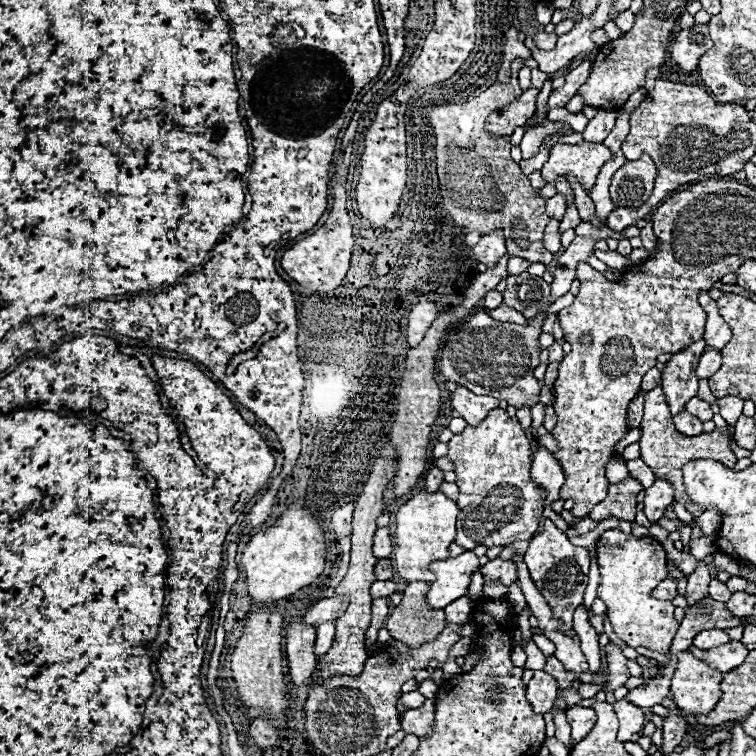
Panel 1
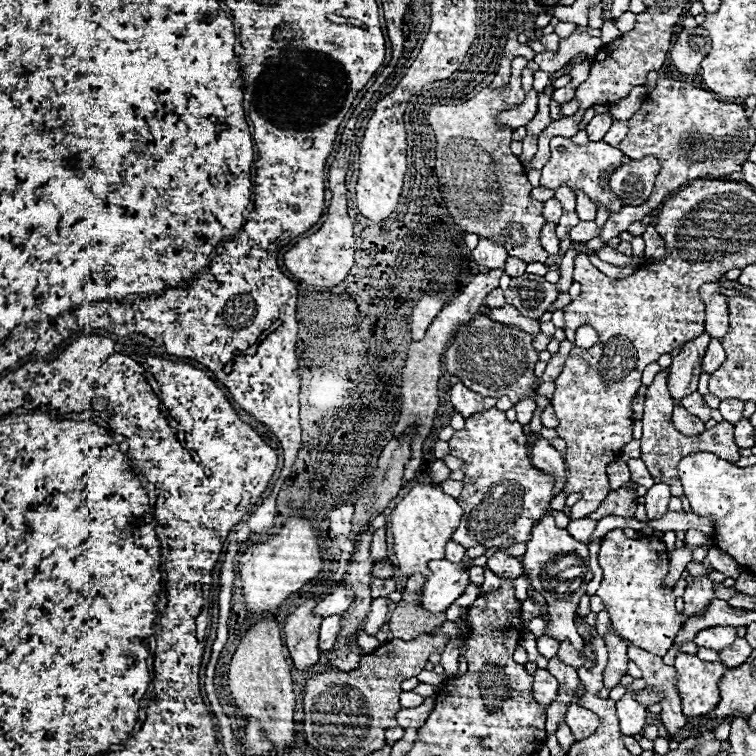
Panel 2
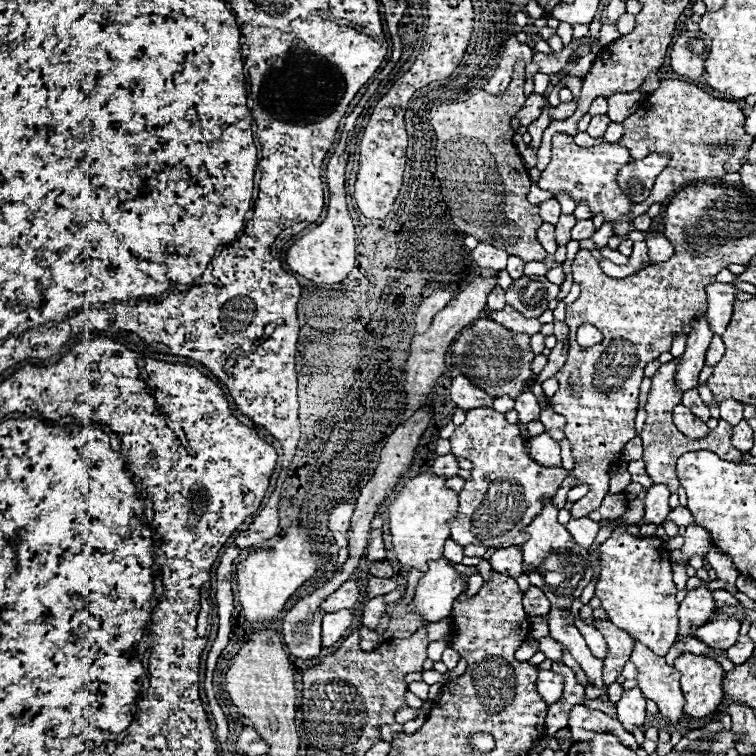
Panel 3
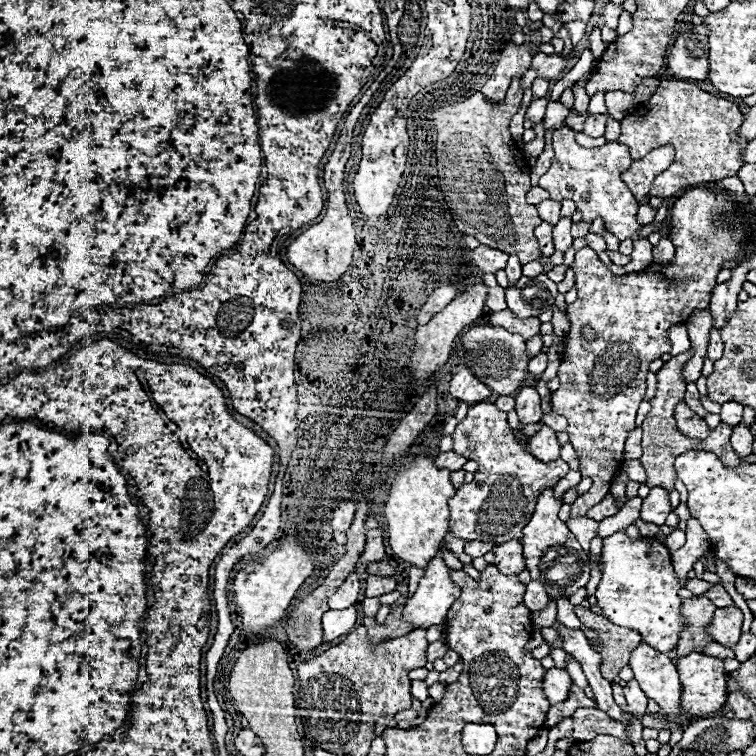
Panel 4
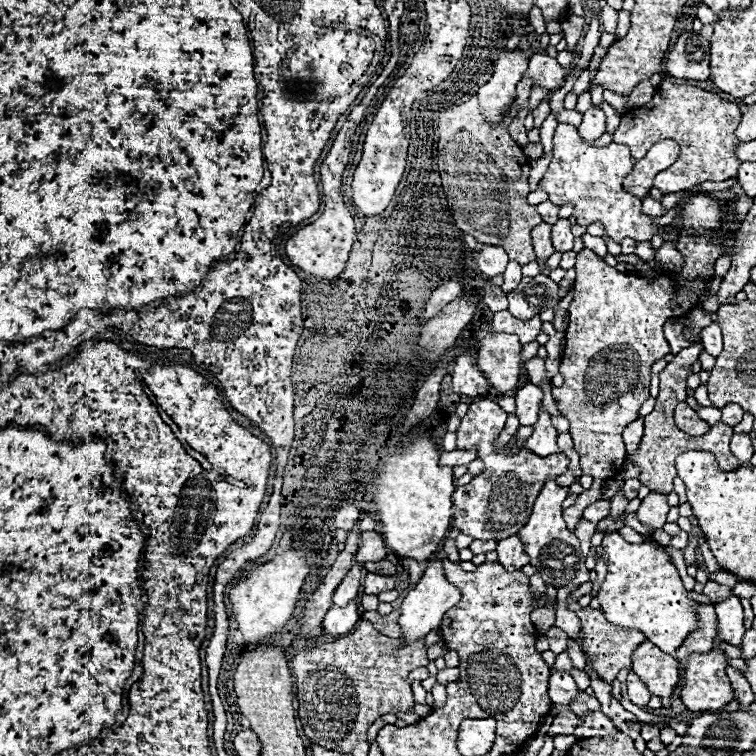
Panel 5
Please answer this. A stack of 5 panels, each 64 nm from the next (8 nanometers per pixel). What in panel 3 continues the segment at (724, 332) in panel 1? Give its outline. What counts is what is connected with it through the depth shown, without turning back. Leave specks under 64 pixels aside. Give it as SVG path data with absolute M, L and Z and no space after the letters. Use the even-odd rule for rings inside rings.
M712 282L710 286L706 286L706 298L708 298L706 320L710 324L710 330L722 336L732 316L732 302L736 300L736 288L732 284Z

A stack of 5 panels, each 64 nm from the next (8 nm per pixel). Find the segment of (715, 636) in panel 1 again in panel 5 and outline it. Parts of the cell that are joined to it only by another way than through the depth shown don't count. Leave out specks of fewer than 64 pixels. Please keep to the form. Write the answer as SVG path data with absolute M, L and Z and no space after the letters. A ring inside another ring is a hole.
M732 594L724 602L716 604L716 616L718 616L718 634L726 644L738 646L744 636L744 610L740 600Z

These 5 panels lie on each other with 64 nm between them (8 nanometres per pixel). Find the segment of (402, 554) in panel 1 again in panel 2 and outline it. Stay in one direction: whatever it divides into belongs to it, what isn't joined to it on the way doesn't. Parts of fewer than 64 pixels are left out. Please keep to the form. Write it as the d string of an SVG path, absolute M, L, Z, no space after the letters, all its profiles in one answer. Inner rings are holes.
M416 484L392 512L392 536L400 572L404 576L412 574L422 574L424 578L430 576L428 562L444 558L444 548L452 540L454 526L458 526L460 518L462 508L452 496L444 494L440 486Z

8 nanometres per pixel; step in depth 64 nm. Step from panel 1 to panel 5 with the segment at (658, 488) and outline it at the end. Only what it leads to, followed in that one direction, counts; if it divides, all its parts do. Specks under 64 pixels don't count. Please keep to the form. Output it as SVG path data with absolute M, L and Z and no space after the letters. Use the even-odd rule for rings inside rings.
M650 492L650 494L642 500L636 516L638 516L638 520L640 520L642 524L646 524L646 526L662 528L662 526L666 524L666 514L668 514L668 510L670 510L670 506L668 506L666 494Z

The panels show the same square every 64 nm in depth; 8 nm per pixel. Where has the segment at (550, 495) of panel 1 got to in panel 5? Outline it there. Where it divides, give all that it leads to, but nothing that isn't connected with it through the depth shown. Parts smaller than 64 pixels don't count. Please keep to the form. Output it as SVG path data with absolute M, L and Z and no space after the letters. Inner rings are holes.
M540 408L540 416L538 422L534 424L534 434L526 440L526 448L534 454L542 454L546 458L546 454L556 454L558 446L556 446L556 430L550 424L550 414L544 412Z

